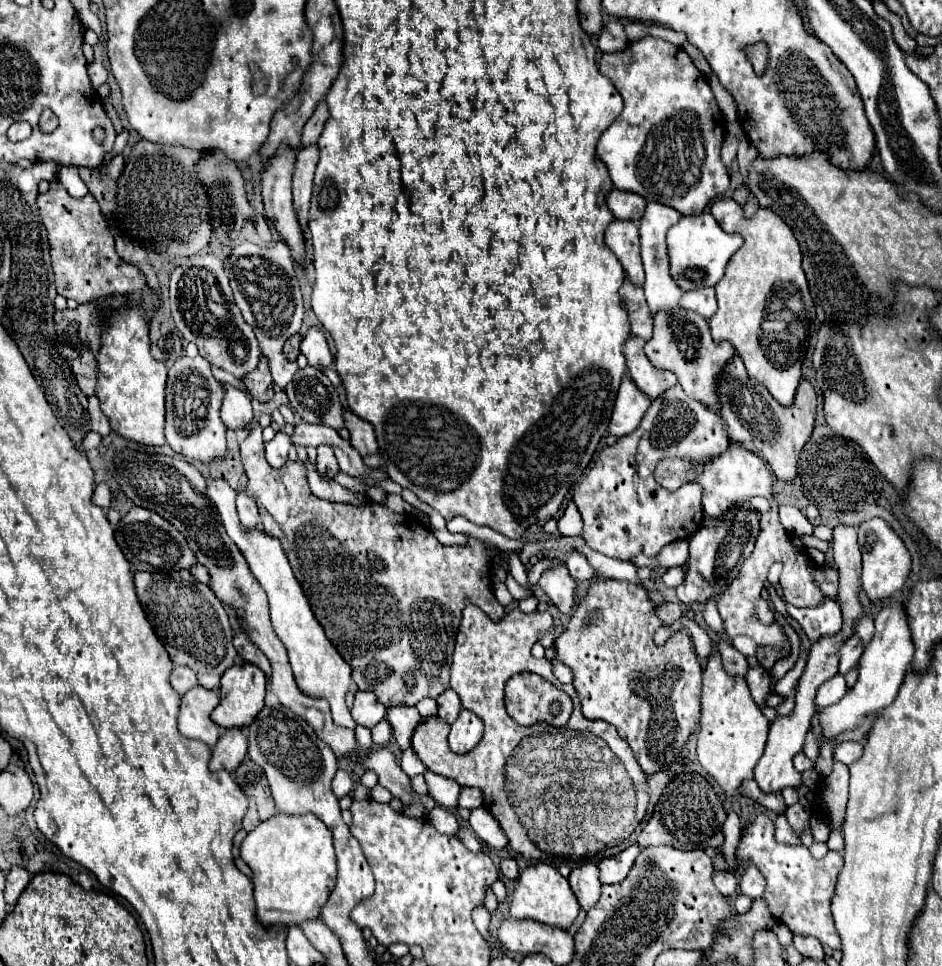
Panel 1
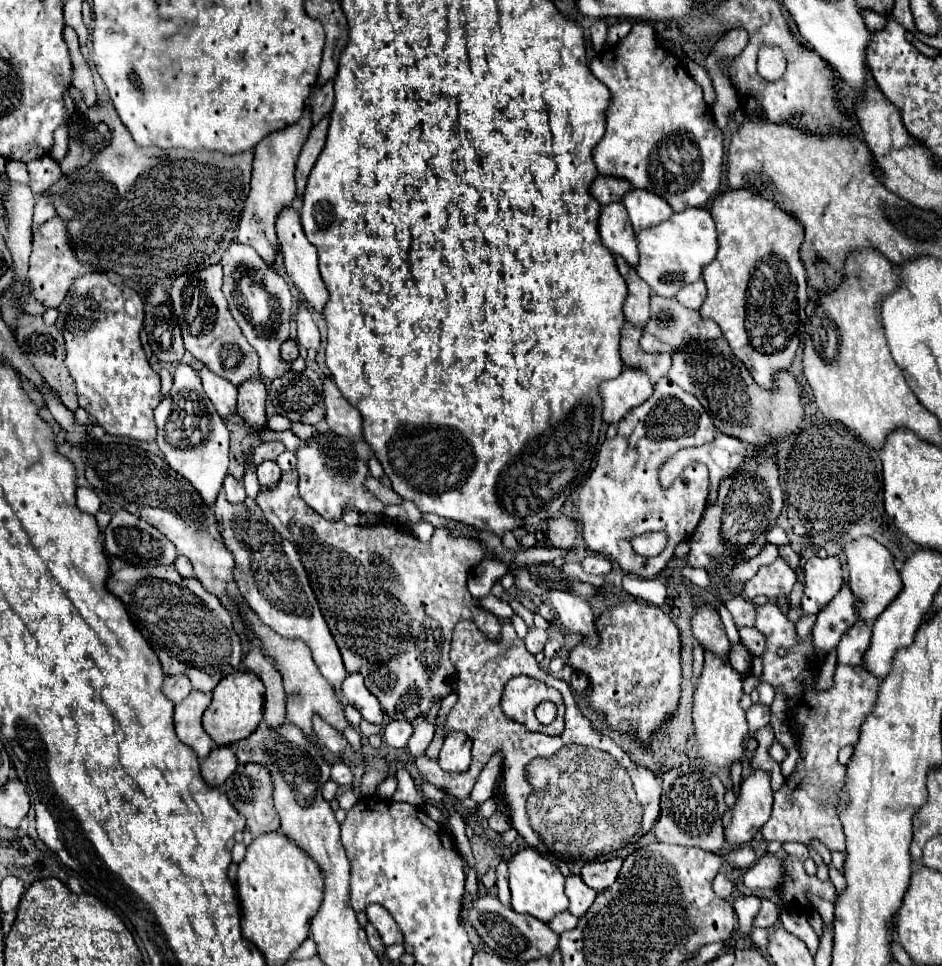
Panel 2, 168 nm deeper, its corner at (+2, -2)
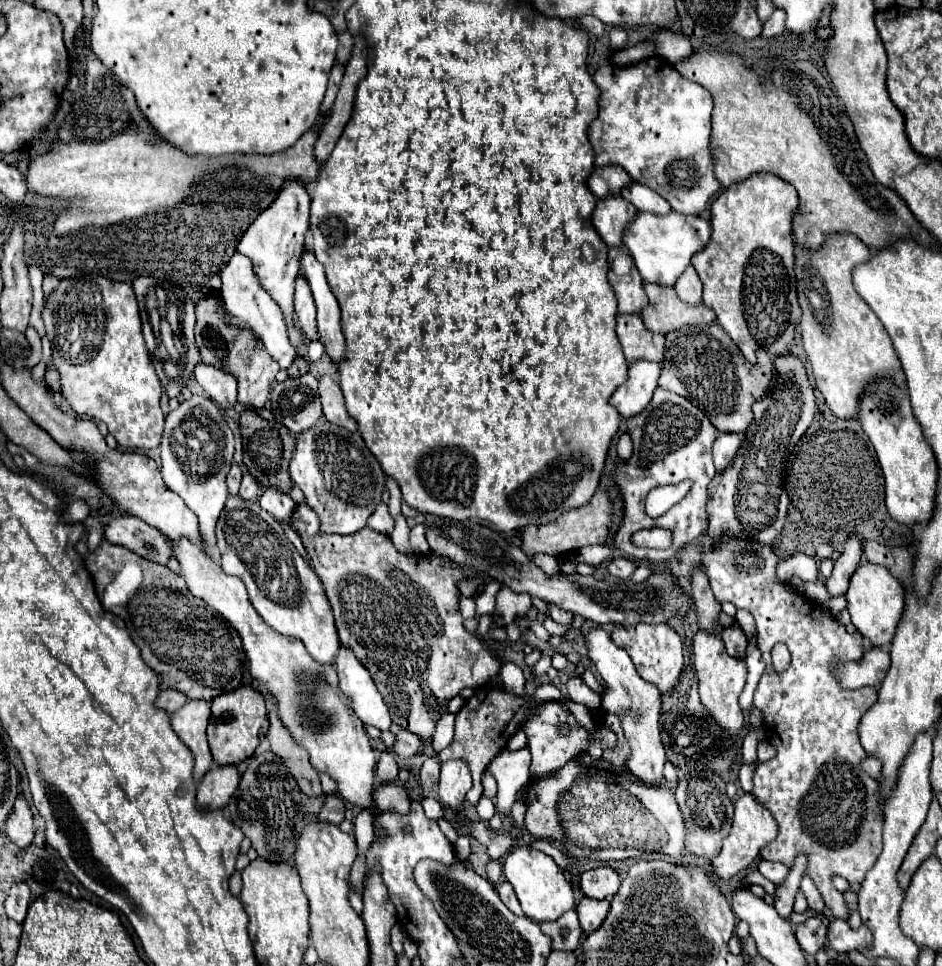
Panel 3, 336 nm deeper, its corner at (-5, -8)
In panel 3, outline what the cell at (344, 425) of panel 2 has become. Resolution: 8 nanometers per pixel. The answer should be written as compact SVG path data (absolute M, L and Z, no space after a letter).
M321 376L319 378L319 396L321 396L321 408L323 408L323 416L345 428L345 430L357 430L355 420L347 414L345 410L345 400L343 400L343 392L339 388L339 384L331 378L331 376Z

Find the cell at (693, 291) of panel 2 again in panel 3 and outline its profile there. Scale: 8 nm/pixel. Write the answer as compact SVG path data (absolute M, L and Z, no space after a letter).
M689 266L679 278L677 278L677 284L675 284L675 290L679 294L679 298L687 304L699 304L701 302L701 294L703 294L703 286L701 286L701 280L697 276L697 272L693 270L693 266Z

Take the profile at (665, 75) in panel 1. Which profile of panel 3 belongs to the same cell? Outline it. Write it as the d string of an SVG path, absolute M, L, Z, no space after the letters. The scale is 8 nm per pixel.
M647 58L629 66L601 66L593 76L599 88L599 114L589 126L589 142L595 152L595 166L619 164L635 182L645 182L679 214L701 214L717 196L721 184L713 174L713 158L709 154L711 110L709 92L693 80L681 78L677 70L663 58Z

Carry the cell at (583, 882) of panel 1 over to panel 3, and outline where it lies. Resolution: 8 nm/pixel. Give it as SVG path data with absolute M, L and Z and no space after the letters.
M583 898L577 906L577 914L579 914L579 922L585 934L593 934L595 930L599 930L599 926L603 924L603 920L609 914L609 900L593 900L593 898Z

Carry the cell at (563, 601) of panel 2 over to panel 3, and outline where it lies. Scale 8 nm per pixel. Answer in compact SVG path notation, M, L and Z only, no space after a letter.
M593 628L587 632L587 650L589 658L595 664L595 670L601 674L601 678L607 684L607 690L603 694L603 708L607 712L615 712L621 716L625 736L631 746L631 756L627 760L629 772L647 786L663 786L663 764L665 764L665 748L659 734L659 712L661 712L661 692L657 686L645 682L639 678L629 654L625 650L617 648L615 642L611 642L611 636L603 632L601 628Z

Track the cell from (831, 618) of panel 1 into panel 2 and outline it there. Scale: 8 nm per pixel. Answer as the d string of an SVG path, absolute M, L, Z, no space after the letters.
M810 558L804 566L806 586L802 596L802 616L818 614L838 594L842 584L842 566L838 558Z

